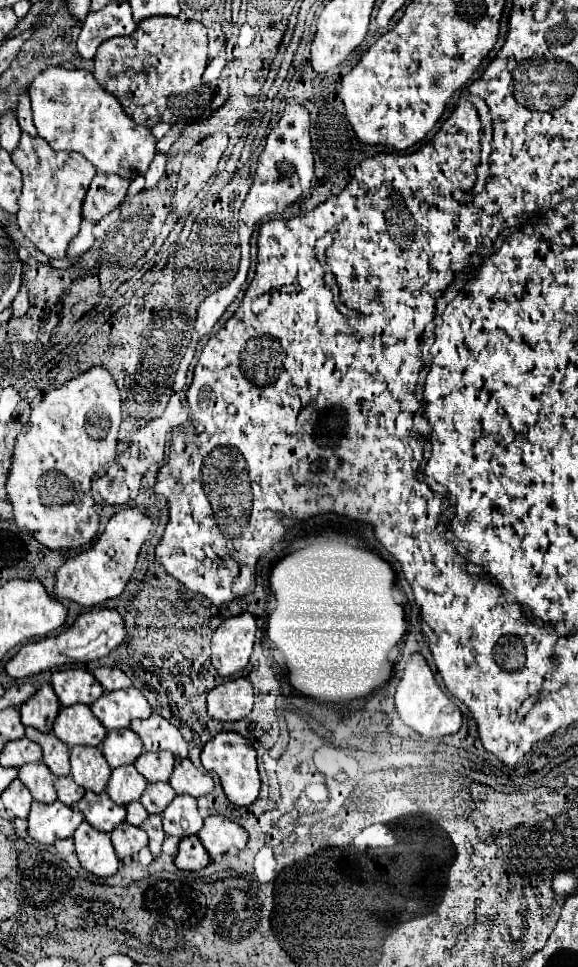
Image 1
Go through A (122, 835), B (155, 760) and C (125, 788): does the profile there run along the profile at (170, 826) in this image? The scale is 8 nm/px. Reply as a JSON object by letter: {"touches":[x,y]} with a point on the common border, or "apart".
{"A":"apart","B":"apart","C":"apart"}

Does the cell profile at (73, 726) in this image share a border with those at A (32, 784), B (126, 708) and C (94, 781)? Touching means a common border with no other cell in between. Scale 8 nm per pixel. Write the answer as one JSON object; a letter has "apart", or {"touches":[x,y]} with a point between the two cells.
{"A":"apart","B":{"touches":[97,718]},"C":{"touches":[86,745]}}

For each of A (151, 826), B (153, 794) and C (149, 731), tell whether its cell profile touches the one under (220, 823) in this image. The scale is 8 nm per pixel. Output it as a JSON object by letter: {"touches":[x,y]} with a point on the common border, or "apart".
{"A":"apart","B":"apart","C":"apart"}

